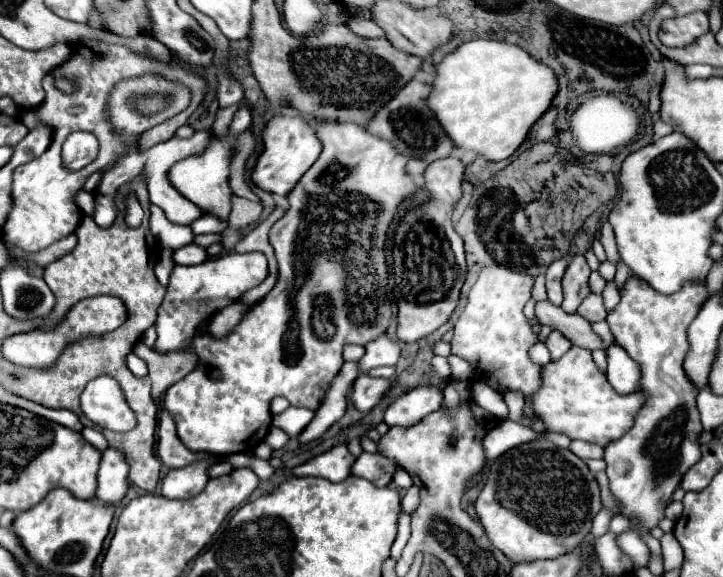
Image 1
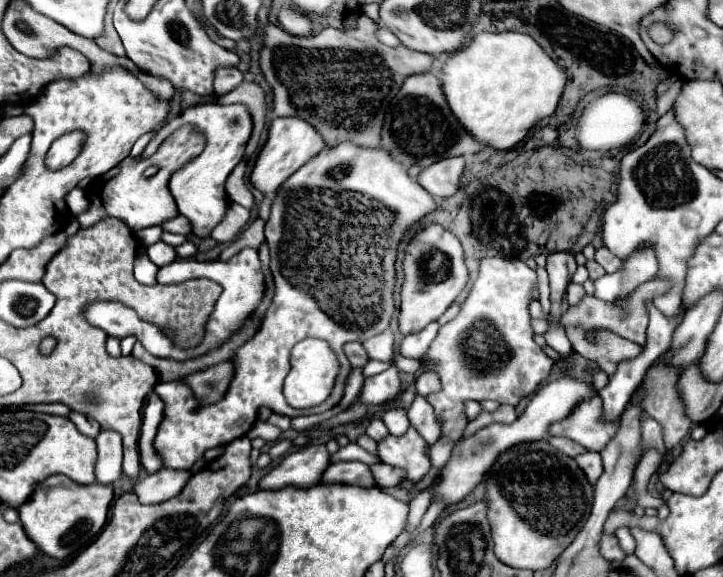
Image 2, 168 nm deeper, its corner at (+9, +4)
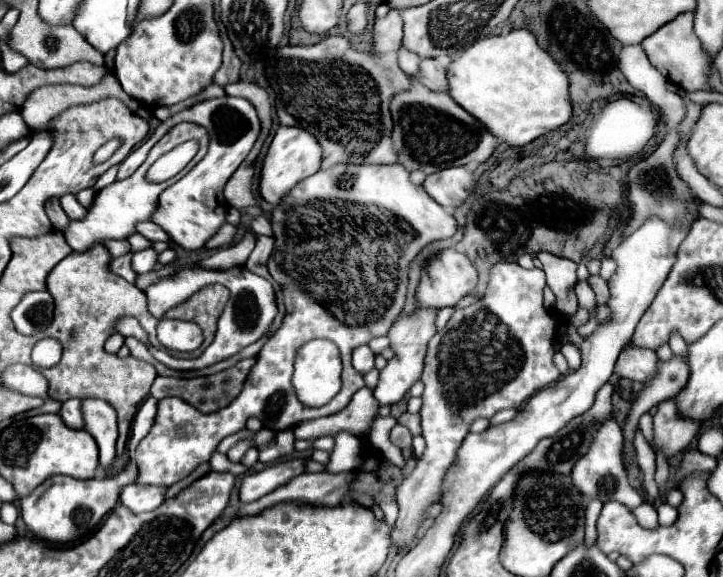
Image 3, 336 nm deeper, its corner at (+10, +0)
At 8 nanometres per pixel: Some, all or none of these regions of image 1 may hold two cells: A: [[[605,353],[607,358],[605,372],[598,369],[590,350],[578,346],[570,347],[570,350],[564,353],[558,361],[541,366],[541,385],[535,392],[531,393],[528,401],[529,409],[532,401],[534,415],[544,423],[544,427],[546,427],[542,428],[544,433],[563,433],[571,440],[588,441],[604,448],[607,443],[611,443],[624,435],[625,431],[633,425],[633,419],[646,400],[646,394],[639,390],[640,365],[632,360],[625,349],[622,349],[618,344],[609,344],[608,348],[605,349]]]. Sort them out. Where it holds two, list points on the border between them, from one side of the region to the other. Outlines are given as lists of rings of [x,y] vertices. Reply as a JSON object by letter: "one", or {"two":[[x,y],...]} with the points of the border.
{"A":{"two":[[605,372],[607,381],[616,391],[626,394],[639,390]]}}

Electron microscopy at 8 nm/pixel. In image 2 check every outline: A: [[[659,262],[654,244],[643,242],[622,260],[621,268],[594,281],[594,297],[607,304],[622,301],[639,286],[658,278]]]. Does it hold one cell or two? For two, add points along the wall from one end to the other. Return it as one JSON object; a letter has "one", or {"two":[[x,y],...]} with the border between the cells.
{"A":"one"}

